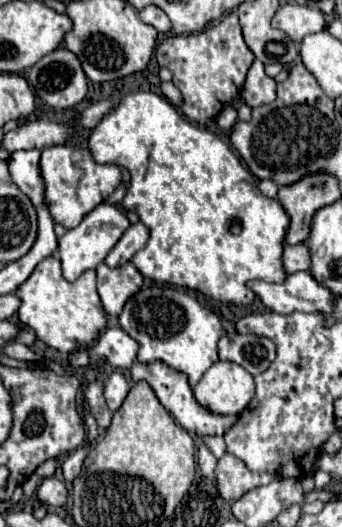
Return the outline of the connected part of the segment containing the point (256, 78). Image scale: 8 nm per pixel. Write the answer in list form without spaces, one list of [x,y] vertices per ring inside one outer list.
[[[254,60],[252,68],[248,70],[244,90],[242,90],[242,100],[252,108],[276,100],[276,80],[266,76],[264,64],[260,60]]]

